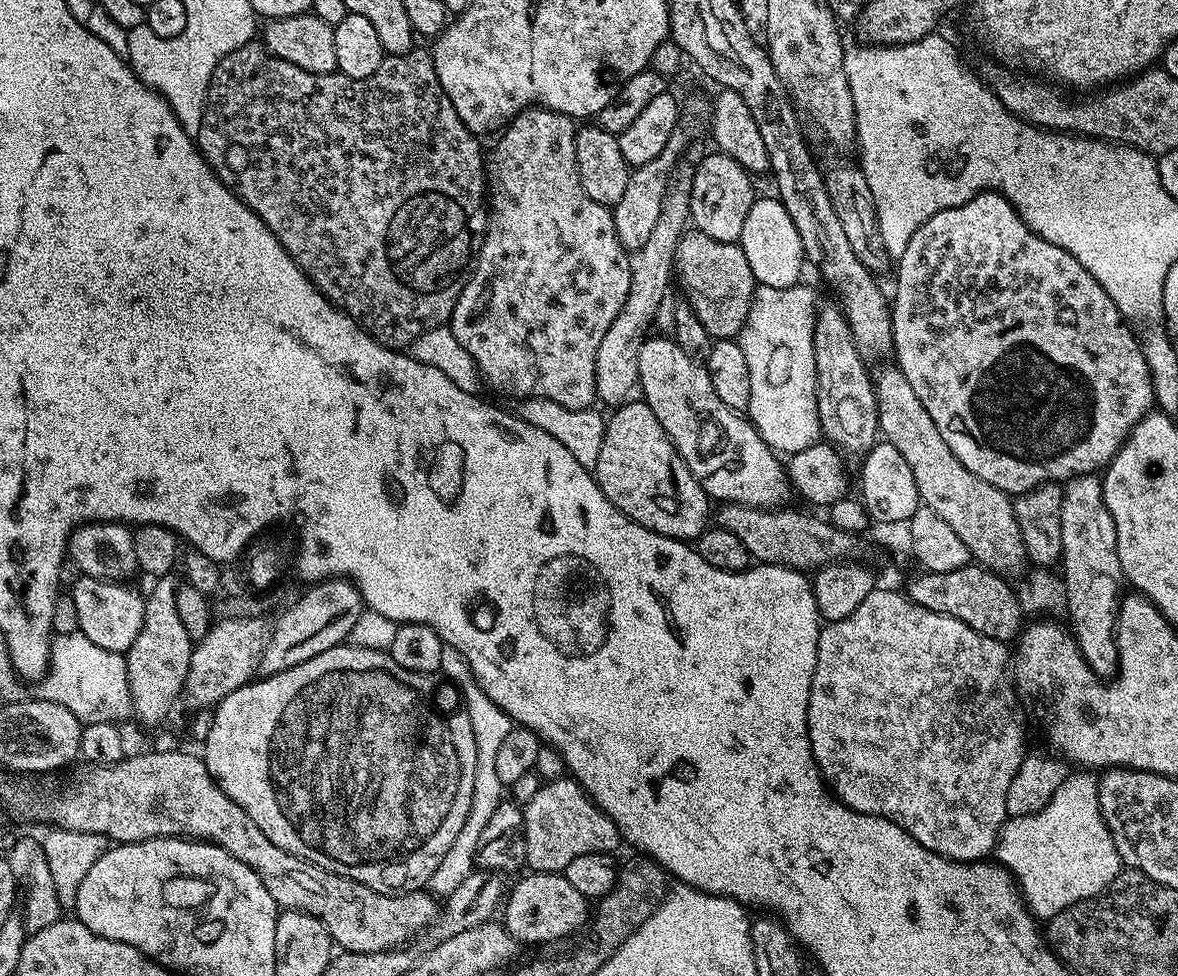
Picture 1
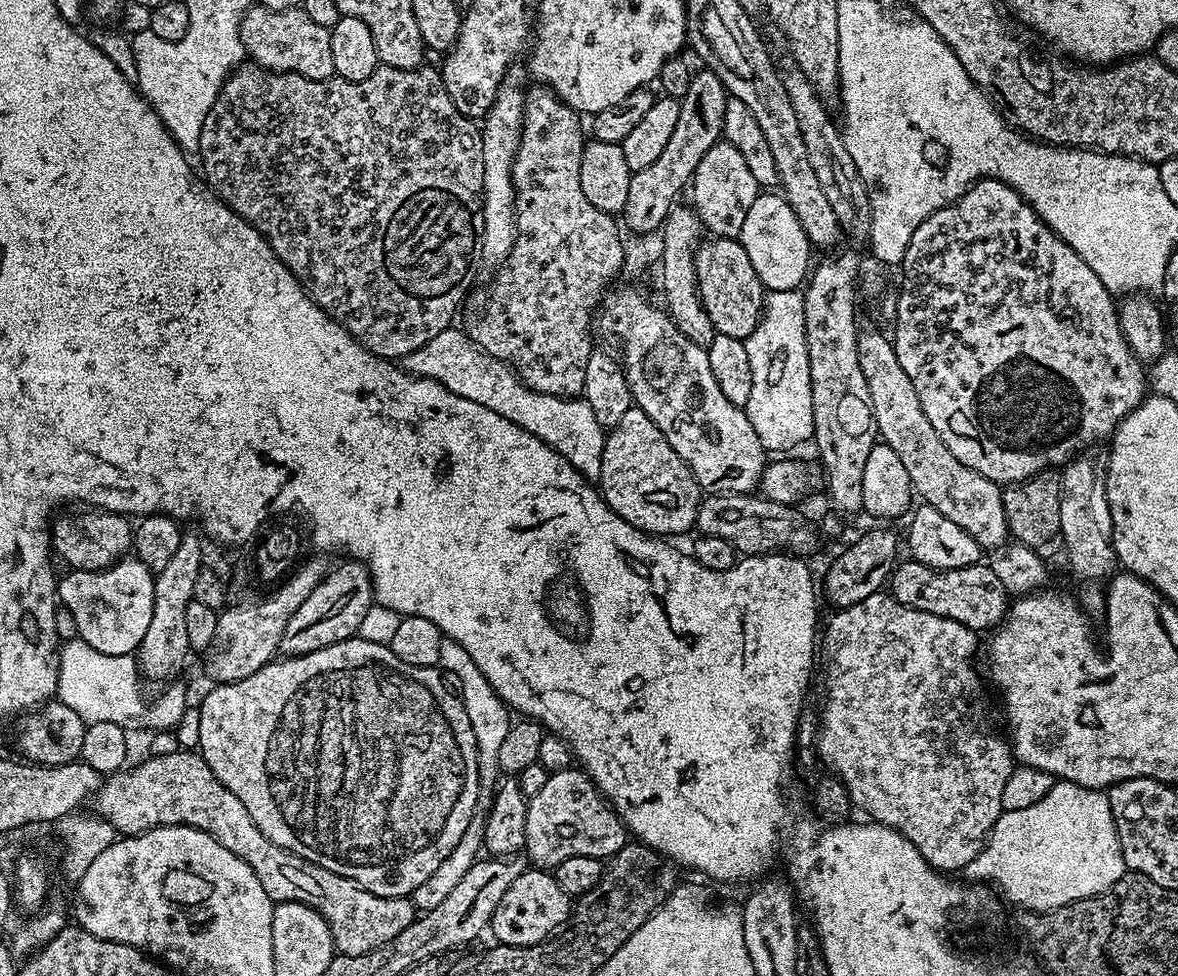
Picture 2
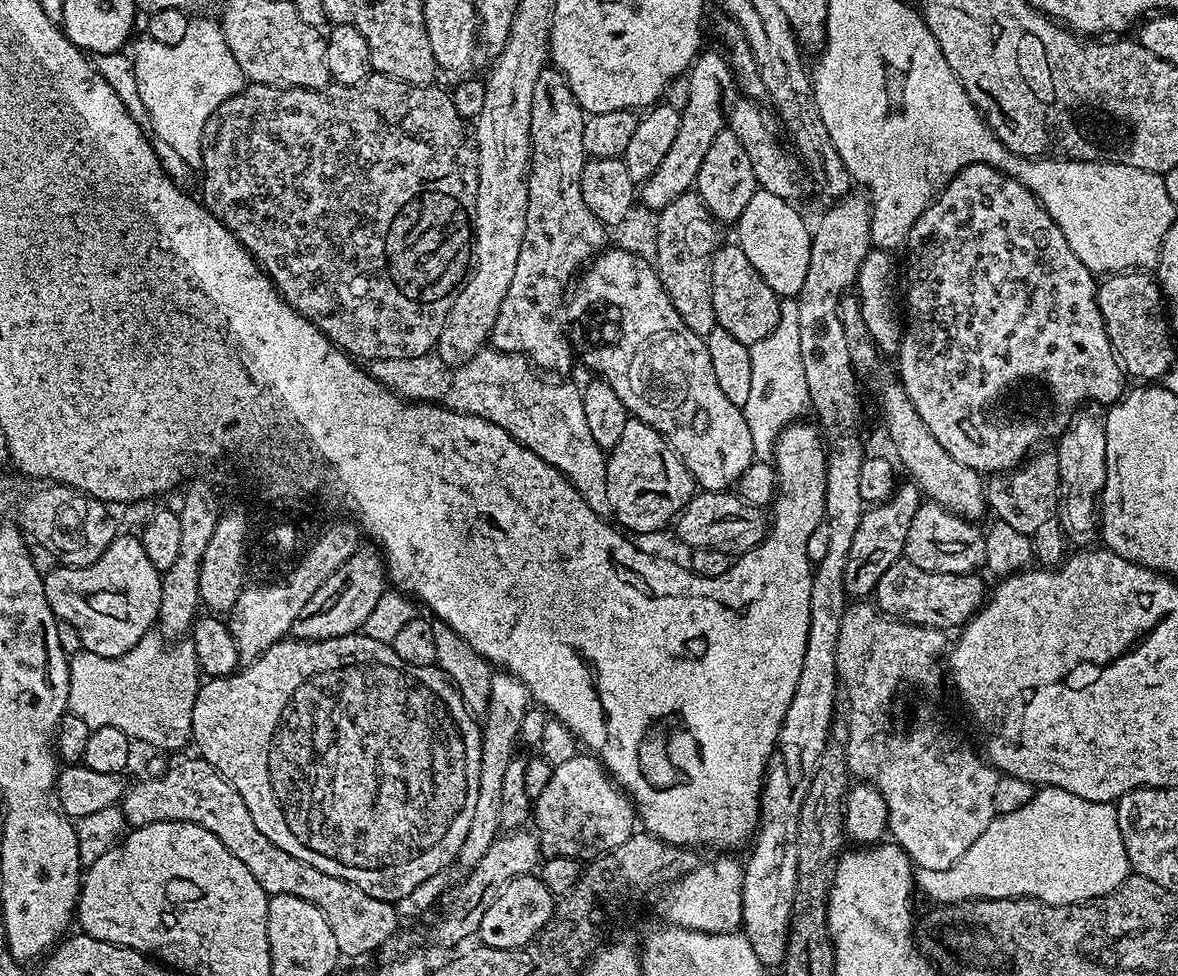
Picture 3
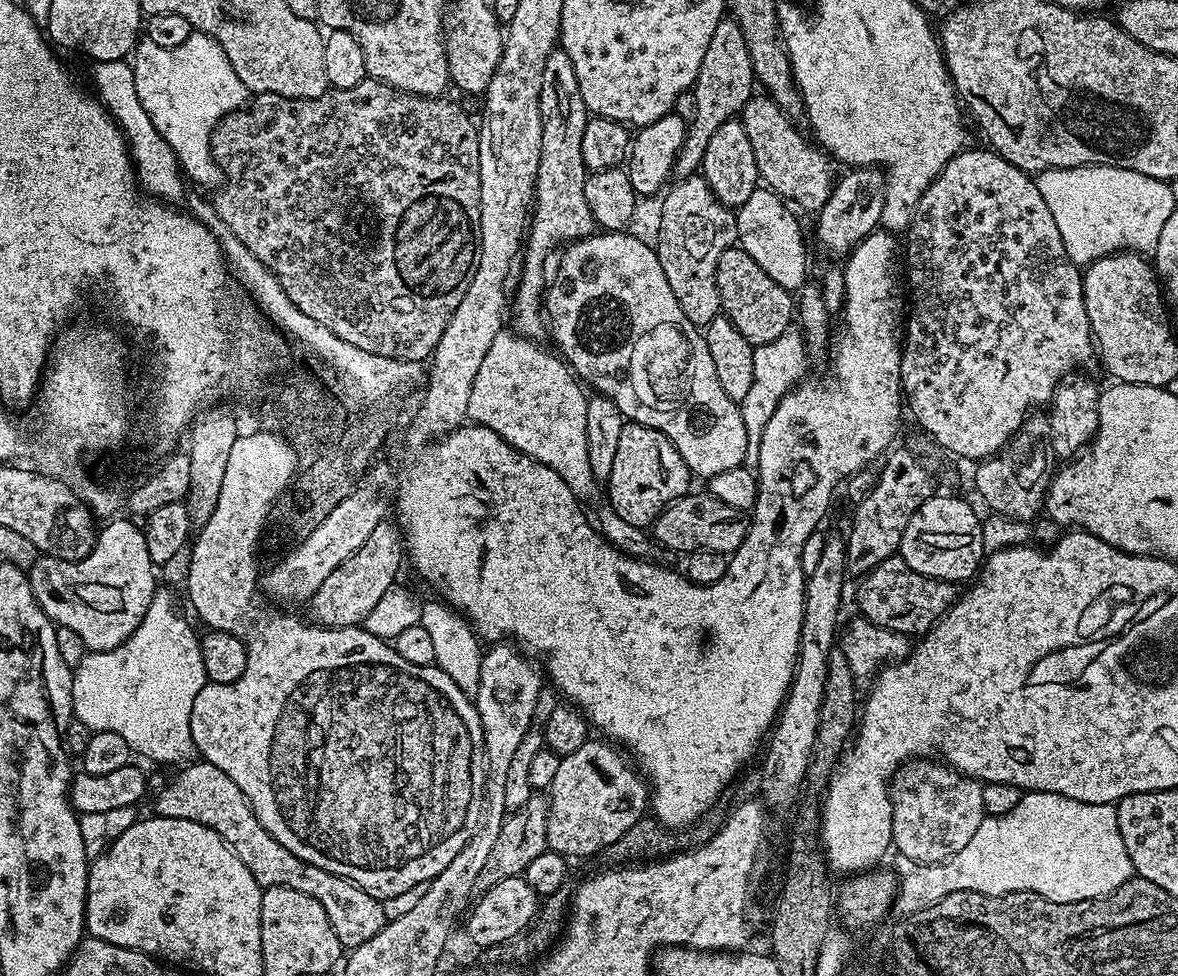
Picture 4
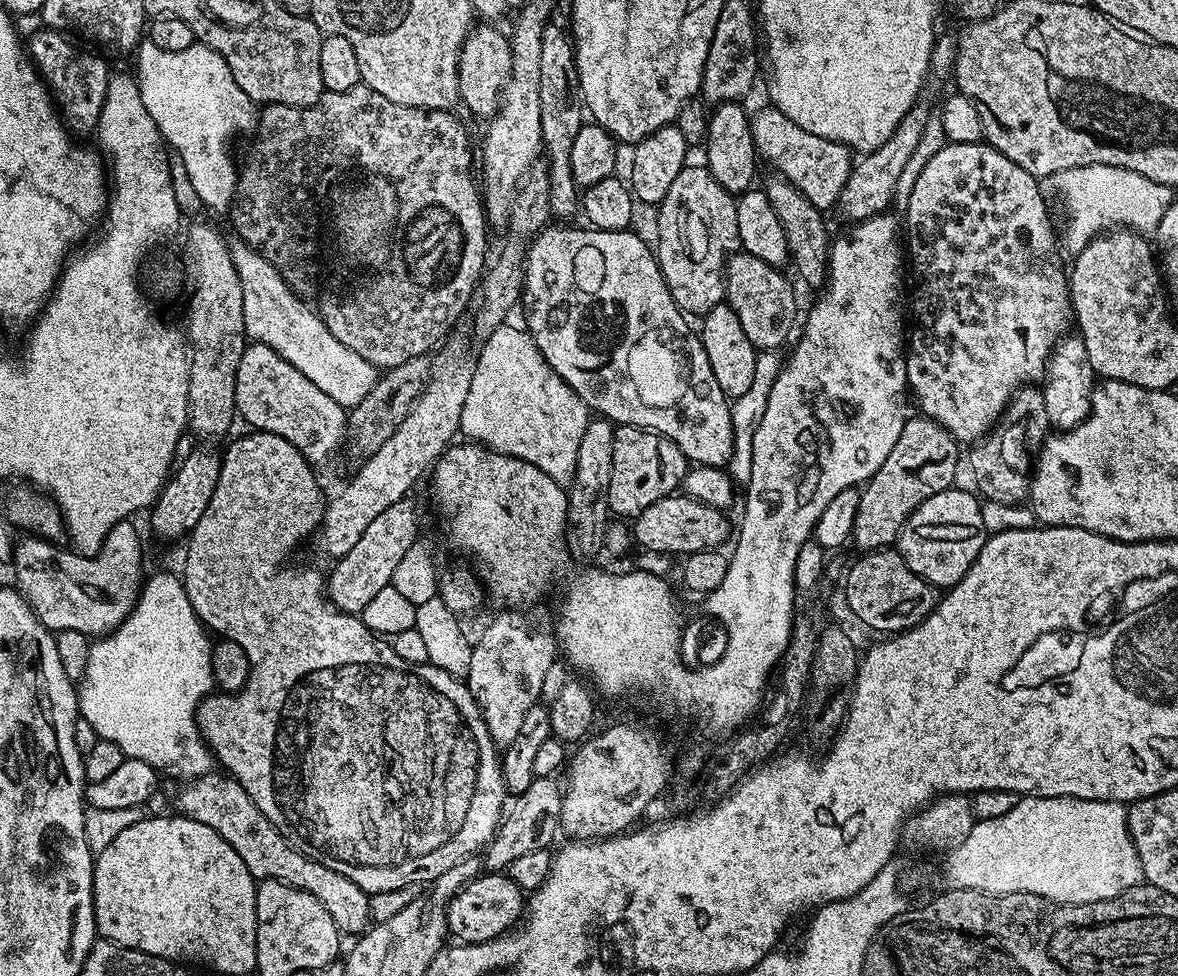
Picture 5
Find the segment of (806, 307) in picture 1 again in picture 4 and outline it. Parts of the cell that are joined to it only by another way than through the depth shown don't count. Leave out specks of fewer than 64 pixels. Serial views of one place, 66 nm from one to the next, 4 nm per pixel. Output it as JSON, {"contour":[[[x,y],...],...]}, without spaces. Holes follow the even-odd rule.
{"contour":[[[789,330],[774,338],[774,342],[755,345],[752,353],[754,354],[754,382],[750,382],[750,390],[746,398],[739,401],[739,406],[742,422],[746,422],[748,451],[755,454],[760,448],[762,432],[766,430],[766,424],[770,422],[774,410],[778,410],[778,402],[782,402],[782,398],[801,383],[805,375],[803,372],[806,345],[799,331]]]}

